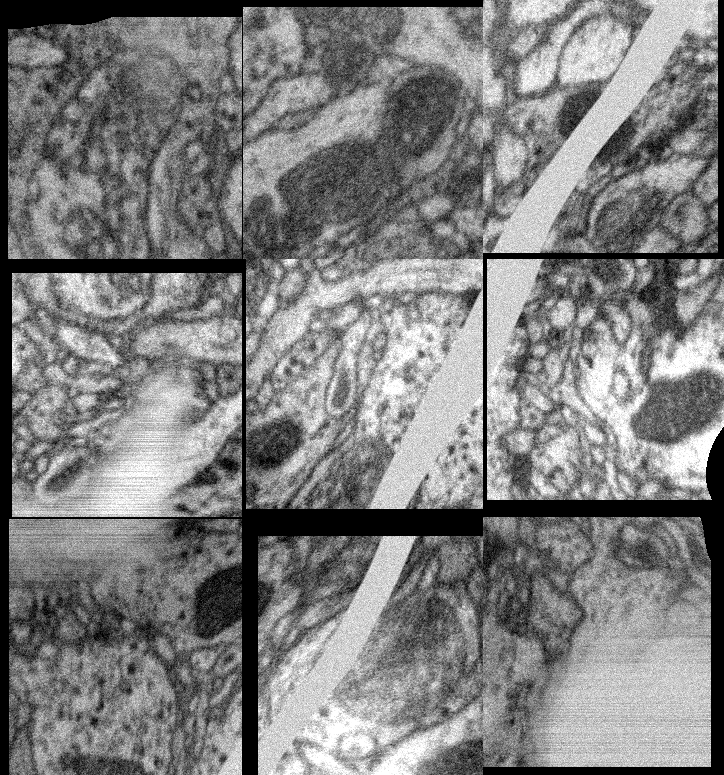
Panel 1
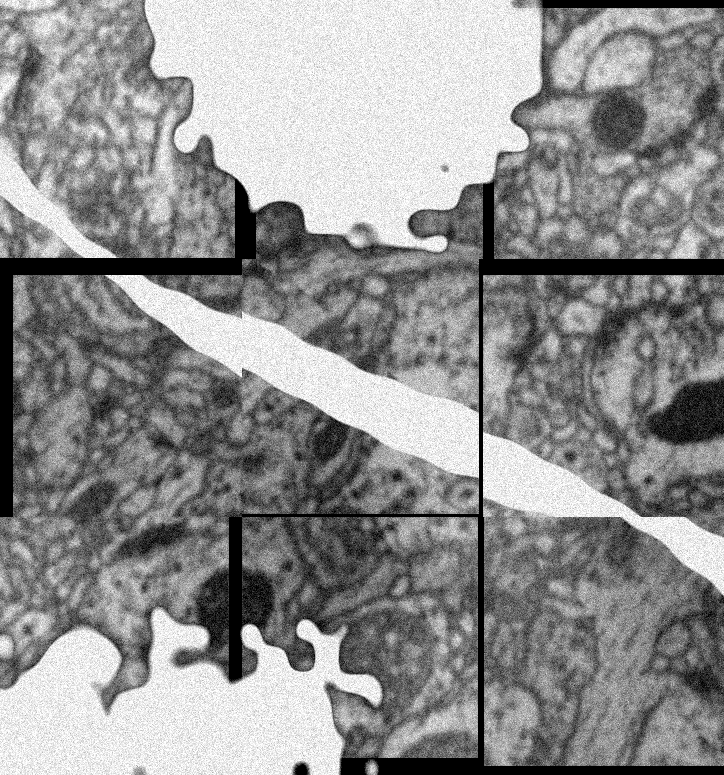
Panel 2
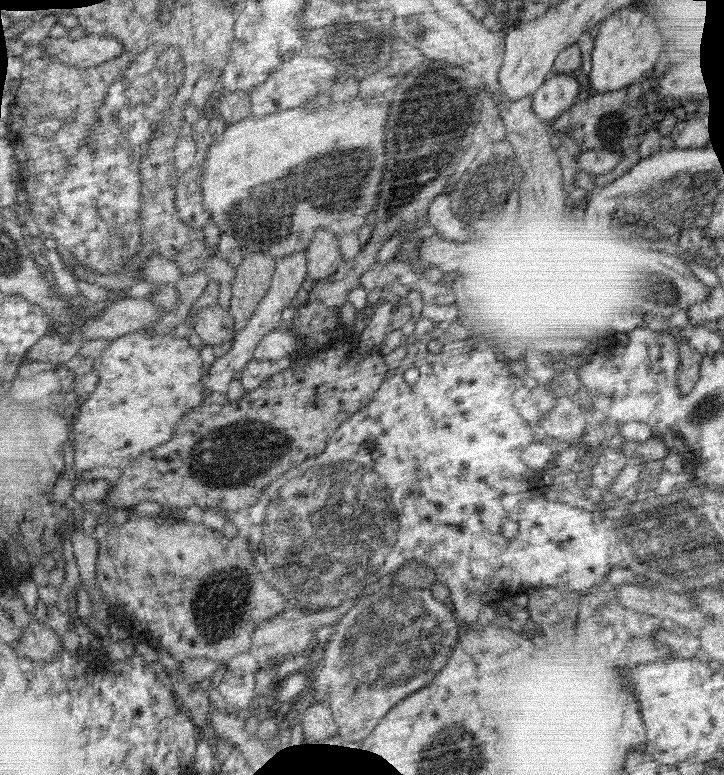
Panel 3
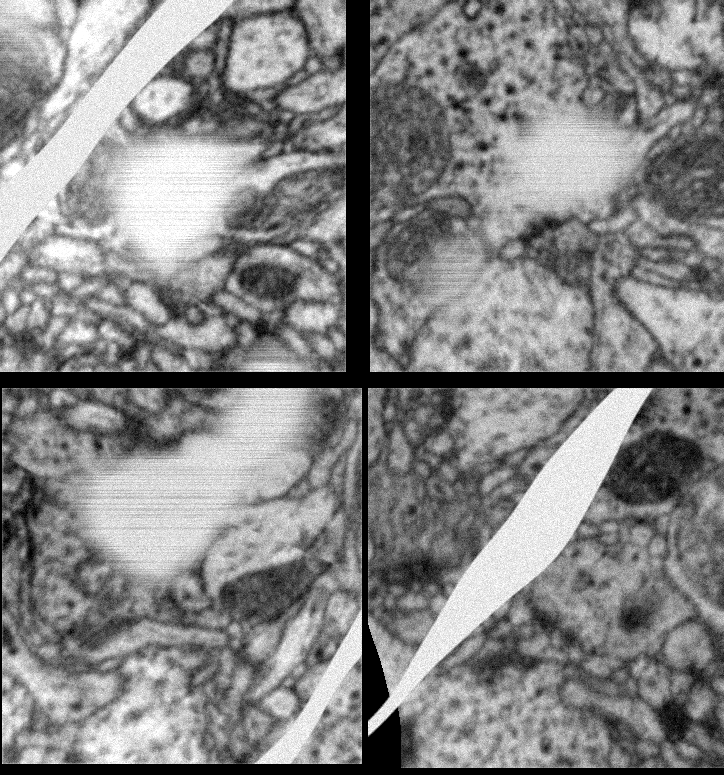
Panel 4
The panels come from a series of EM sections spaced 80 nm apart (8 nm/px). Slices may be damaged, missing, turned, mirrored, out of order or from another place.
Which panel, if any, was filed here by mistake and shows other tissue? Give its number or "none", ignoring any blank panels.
none

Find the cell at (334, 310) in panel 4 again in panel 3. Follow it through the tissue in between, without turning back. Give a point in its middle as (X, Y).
(719, 305)

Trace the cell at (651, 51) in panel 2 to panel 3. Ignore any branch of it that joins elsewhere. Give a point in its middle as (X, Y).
(628, 44)

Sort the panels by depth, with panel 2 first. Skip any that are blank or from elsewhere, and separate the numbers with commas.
2, 1, 3, 4

